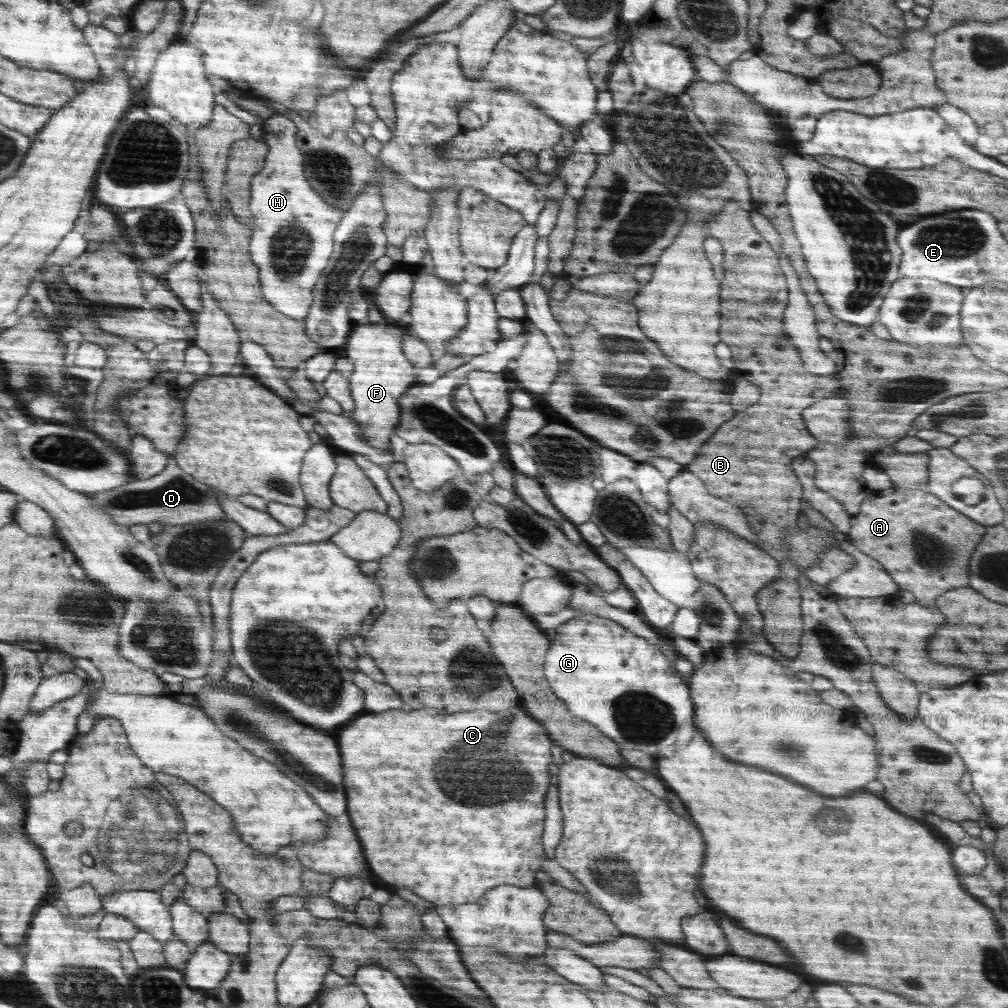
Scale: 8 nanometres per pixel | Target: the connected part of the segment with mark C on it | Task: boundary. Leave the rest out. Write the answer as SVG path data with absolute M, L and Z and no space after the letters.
M522 706L507 708L496 714L486 712L486 710L444 714L434 708L410 711L392 709L377 713L366 711L364 714L366 716L356 717L350 721L350 724L346 723L346 728L342 728L340 732L338 742L340 742L339 751L342 768L344 768L344 788L347 798L345 817L352 829L356 828L354 832L361 843L368 867L379 879L398 889L406 888L420 898L442 906L474 902L480 896L484 896L488 888L496 888L502 884L518 884L521 888L534 887L538 884L535 874L543 867L540 864L540 858L544 858L545 854L542 848L544 796L546 796L550 778L548 765L553 758L550 753L553 741L544 725L528 715Z

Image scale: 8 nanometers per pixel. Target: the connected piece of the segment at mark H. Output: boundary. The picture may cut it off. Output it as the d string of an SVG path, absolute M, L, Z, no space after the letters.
M281 112L272 113L262 123L262 140L269 146L265 158L265 165L251 180L251 197L249 208L252 212L250 218L254 220L251 225L249 250L251 260L259 268L262 296L278 312L286 314L294 320L303 321L308 316L312 304L313 288L318 282L321 272L326 268L328 260L333 253L333 234L336 224L344 216L343 210L336 210L326 206L322 198L308 186L308 180L302 174L304 155L296 146L297 126Z

